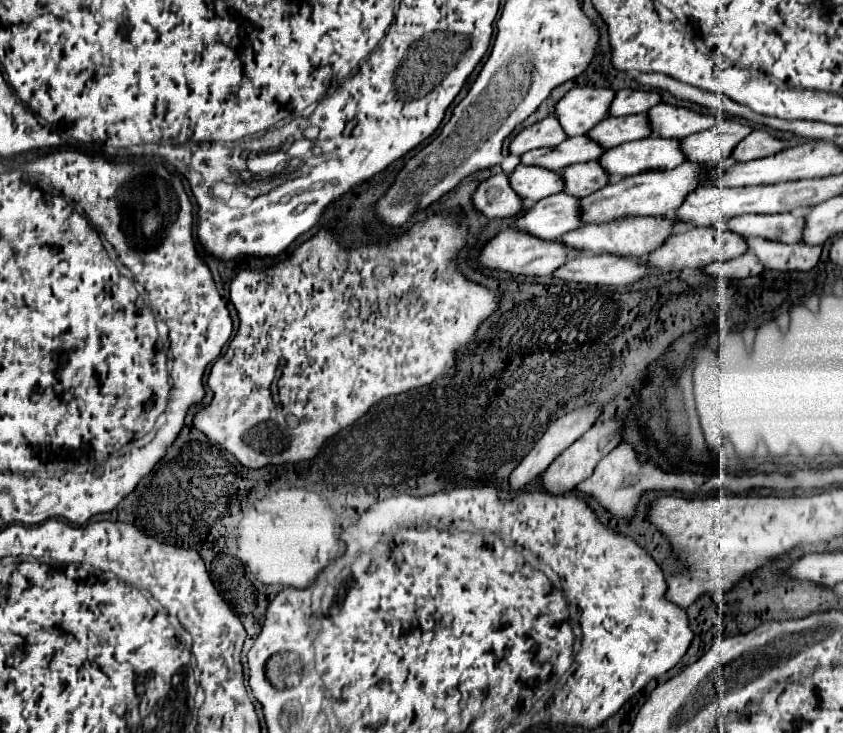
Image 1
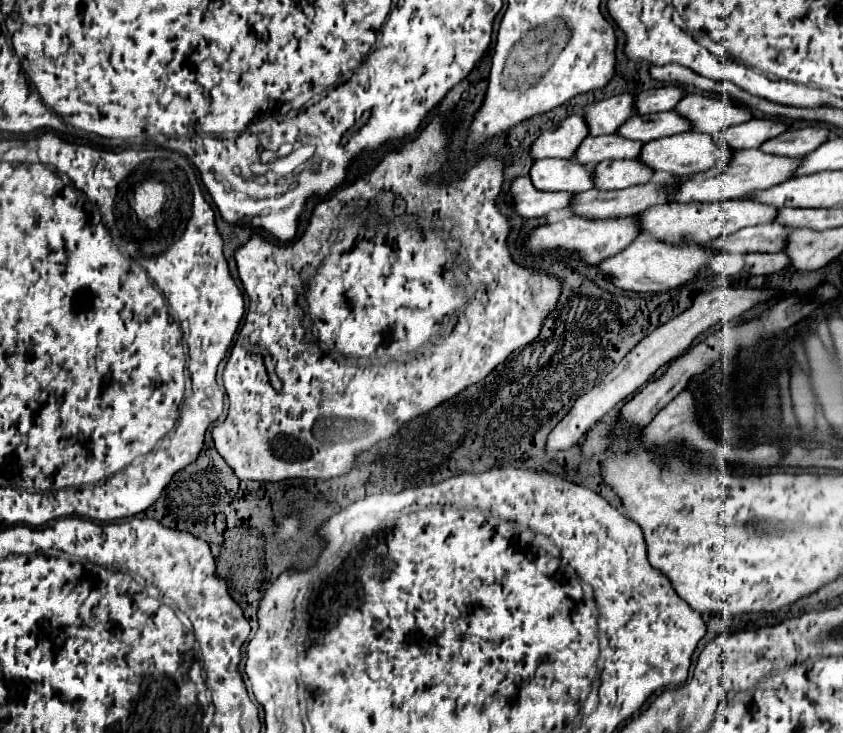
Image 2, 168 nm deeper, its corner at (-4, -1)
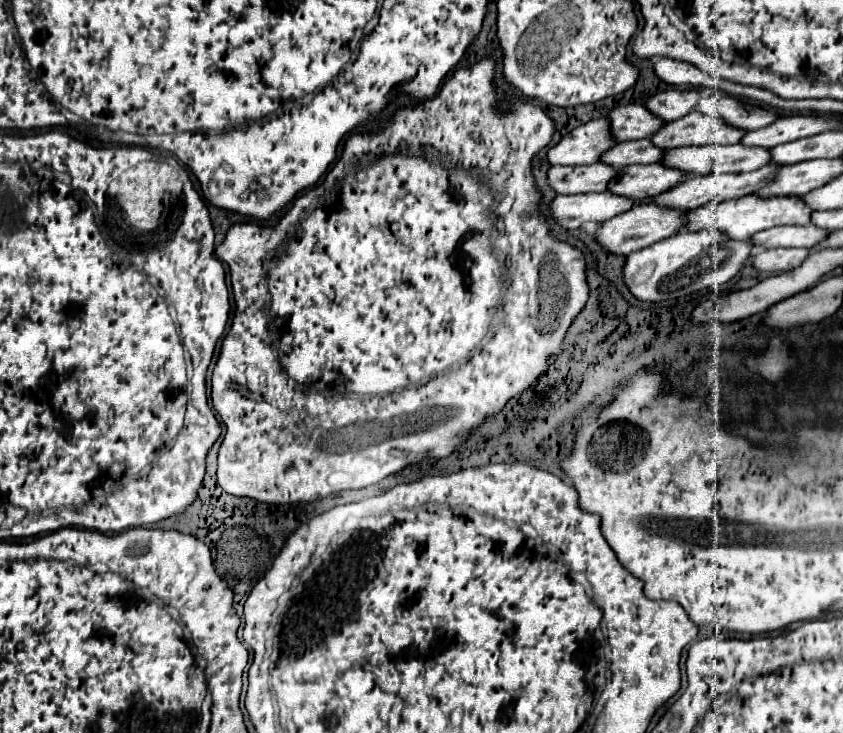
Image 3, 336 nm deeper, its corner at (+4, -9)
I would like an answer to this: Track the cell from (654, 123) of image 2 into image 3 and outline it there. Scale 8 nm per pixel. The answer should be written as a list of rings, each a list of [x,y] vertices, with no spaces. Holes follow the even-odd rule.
[[[691,112],[681,120],[665,124],[651,142],[659,148],[681,148],[681,146],[703,146],[703,144],[735,144],[747,132],[741,128],[731,128],[721,116],[703,116],[701,112]]]

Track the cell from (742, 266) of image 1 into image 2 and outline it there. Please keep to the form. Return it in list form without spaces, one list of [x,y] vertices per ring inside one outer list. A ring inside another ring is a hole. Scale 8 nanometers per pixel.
[[[783,252],[777,254],[745,254],[743,270],[753,276],[769,276],[783,270],[789,264],[789,258]]]

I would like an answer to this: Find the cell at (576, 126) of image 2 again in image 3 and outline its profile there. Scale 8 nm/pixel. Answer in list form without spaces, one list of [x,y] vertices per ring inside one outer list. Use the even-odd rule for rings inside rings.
[[[599,118],[565,134],[561,142],[549,150],[547,158],[553,166],[555,164],[561,164],[561,166],[593,164],[593,162],[599,162],[603,152],[607,152],[615,144],[617,140],[611,136],[609,118]]]

